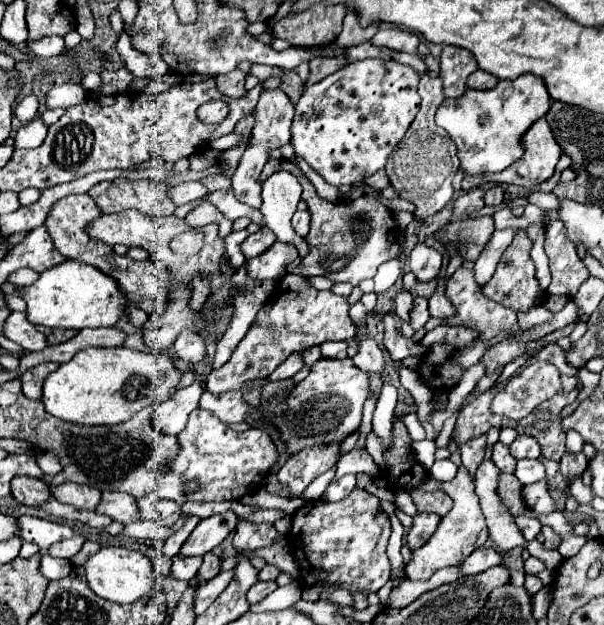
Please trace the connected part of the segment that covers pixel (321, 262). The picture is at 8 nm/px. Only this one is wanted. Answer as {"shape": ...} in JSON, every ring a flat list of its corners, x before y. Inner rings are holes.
{"shape":[[269,159,265,169,259,175,259,181,263,183,271,173,275,171,289,171,293,173,301,187,303,195,301,199,307,203,311,213,311,229,307,235,309,241,309,253,301,259,299,267,295,269,297,275,303,277,315,277,323,275,331,279,333,283,351,283,359,285,363,279,371,279,377,273,377,267,389,259,395,259,399,253,397,243,397,223,389,209,385,209,375,197,359,197,355,201,325,201,317,195,313,183,299,171,299,167,293,161,281,161,281,159]]}

